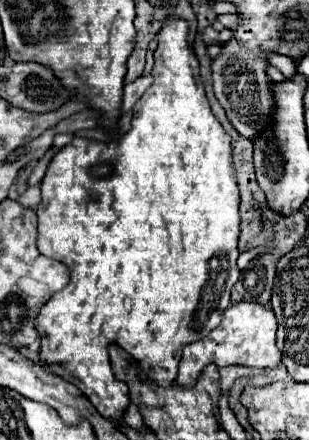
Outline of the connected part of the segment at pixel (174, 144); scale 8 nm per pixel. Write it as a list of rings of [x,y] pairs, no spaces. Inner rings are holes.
[[[170,16],[164,20],[160,32],[158,32],[158,48],[154,54],[154,68],[152,68],[152,86],[146,90],[146,94],[134,104],[132,110],[132,126],[130,130],[120,136],[116,142],[110,142],[108,146],[100,142],[90,142],[82,136],[74,136],[70,144],[66,144],[60,152],[54,154],[46,176],[42,180],[42,204],[38,206],[38,250],[44,256],[50,256],[54,260],[64,262],[70,268],[70,282],[66,288],[56,292],[40,310],[36,318],[36,330],[42,336],[40,356],[44,364],[60,364],[64,370],[56,370],[54,374],[66,378],[74,386],[82,390],[82,394],[96,406],[96,410],[104,418],[122,420],[122,412],[128,406],[128,396],[124,392],[124,382],[118,382],[112,368],[108,368],[108,342],[116,342],[122,346],[138,364],[142,372],[146,372],[148,380],[156,380],[158,384],[170,384],[176,380],[178,362],[182,358],[182,348],[190,342],[196,342],[204,338],[208,332],[212,332],[222,318],[222,312],[230,306],[230,288],[238,280],[240,270],[236,266],[238,258],[238,236],[240,236],[240,190],[236,180],[236,170],[232,164],[232,138],[226,134],[218,118],[214,118],[210,102],[204,92],[204,84],[200,80],[200,62],[194,54],[194,50],[188,44],[188,22],[180,20],[178,16]],[[96,166],[110,166],[110,176],[96,176],[92,168]]]

